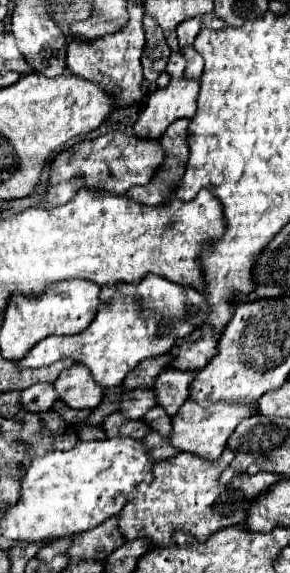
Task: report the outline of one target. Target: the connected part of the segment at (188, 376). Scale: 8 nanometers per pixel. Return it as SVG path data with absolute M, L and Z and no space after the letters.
M164 370L162 374L158 374L154 384L158 406L162 406L166 414L174 416L178 408L188 400L192 380L194 380L194 372Z

